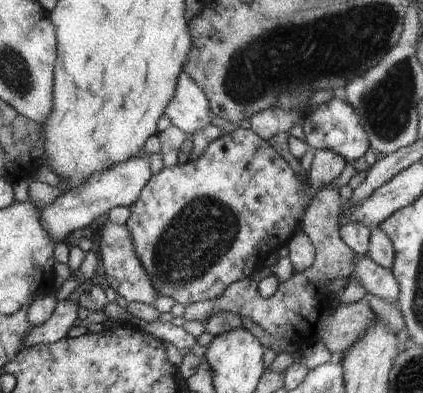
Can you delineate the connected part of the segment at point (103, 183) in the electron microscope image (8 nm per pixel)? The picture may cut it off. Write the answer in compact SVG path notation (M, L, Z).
M129 156L129 160L125 160L121 164L113 164L113 168L103 168L103 170L93 172L73 190L59 196L51 206L47 206L45 224L49 226L55 242L63 242L63 238L69 232L73 234L77 230L89 228L89 224L93 224L95 218L99 218L101 214L109 214L111 208L117 208L117 206L127 208L131 202L135 202L141 188L147 184L147 180L151 176L153 174L151 174L147 156Z

